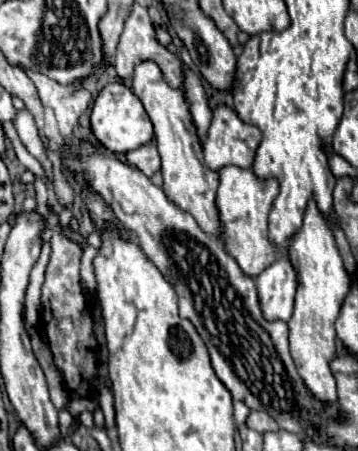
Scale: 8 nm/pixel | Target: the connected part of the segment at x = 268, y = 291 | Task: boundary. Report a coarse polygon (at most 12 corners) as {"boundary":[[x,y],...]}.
{"boundary":[[279,257],[257,279],[263,315],[289,321],[297,275]]}

